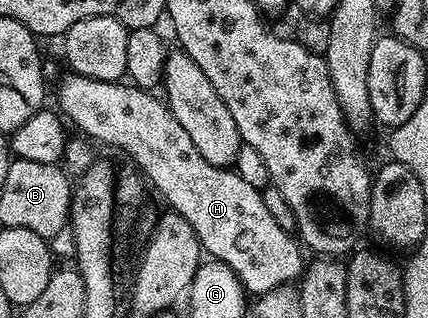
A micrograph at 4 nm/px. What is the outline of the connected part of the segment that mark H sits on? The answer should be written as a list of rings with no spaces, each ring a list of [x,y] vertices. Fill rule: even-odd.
[[[70,71],[67,72],[67,77],[63,79],[62,82],[58,85],[58,105],[57,108],[65,115],[65,118],[69,119],[84,133],[87,133],[90,137],[95,137],[98,141],[103,141],[106,145],[120,145],[124,149],[130,151],[131,157],[134,159],[133,164],[138,166],[141,169],[141,172],[144,174],[145,180],[146,177],[159,189],[160,192],[166,196],[167,201],[170,203],[169,208],[180,214],[184,219],[188,219],[188,223],[192,227],[192,231],[196,231],[198,236],[198,241],[201,243],[203,250],[215,260],[223,261],[228,265],[235,273],[238,274],[239,279],[242,281],[243,288],[249,294],[259,295],[264,292],[268,292],[276,286],[291,284],[295,282],[304,271],[304,260],[302,261],[302,252],[301,246],[296,245],[294,238],[289,232],[286,232],[280,227],[280,223],[276,221],[276,218],[273,217],[267,209],[266,204],[264,204],[264,199],[262,197],[262,192],[259,189],[252,187],[242,176],[240,176],[235,170],[218,167],[208,163],[204,159],[203,155],[200,155],[200,151],[196,149],[196,144],[192,143],[192,138],[184,128],[177,122],[173,111],[170,108],[167,108],[167,102],[163,100],[161,96],[153,97],[155,94],[149,89],[139,89],[133,83],[119,83],[117,81],[101,81],[100,79],[88,79],[84,75]]]

